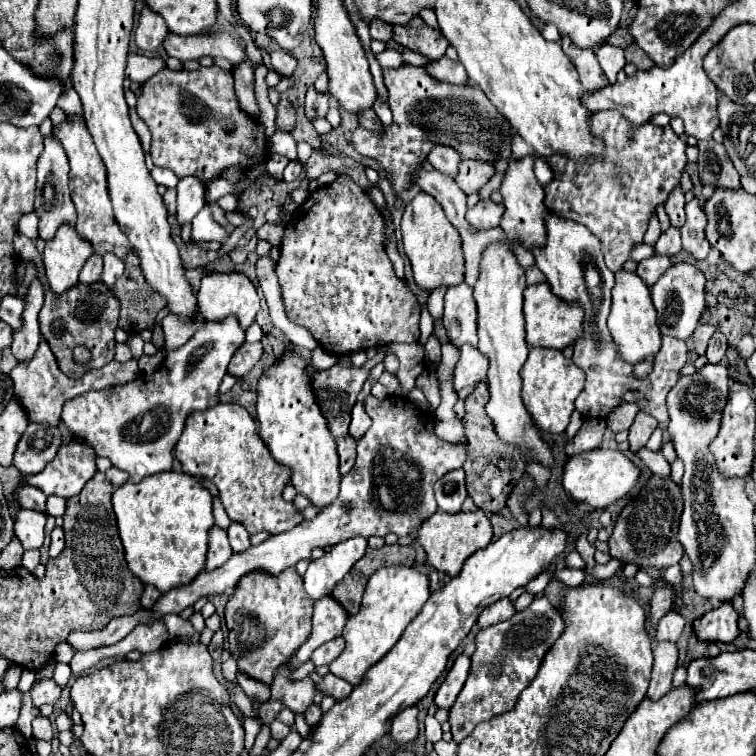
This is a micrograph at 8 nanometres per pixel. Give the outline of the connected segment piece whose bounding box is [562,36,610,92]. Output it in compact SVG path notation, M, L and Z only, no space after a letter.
M568 36L562 38L562 50L566 52L566 56L576 66L584 92L598 92L598 90L610 86L610 82L608 82L606 74L602 72L602 68L600 68L600 64L598 64L592 50L582 50L582 48L574 46L568 40Z

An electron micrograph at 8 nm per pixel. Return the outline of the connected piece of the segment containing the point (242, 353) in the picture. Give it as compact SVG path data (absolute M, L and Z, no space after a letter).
M244 342L242 348L238 348L238 352L232 356L228 372L232 376L238 376L238 378L244 376L246 372L250 372L262 360L262 354L264 354L264 348L262 348L260 342L254 342L254 344Z

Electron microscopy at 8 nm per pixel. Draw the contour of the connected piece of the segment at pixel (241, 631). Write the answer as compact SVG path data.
M286 568L278 576L260 570L240 578L226 604L228 642L232 656L238 660L238 670L270 684L278 668L310 636L312 610L314 600L304 592L302 576L296 568Z

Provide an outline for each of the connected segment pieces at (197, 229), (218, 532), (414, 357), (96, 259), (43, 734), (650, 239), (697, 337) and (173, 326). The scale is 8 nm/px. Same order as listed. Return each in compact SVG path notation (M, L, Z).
M206 206L204 210L200 210L200 212L196 214L196 218L192 220L192 240L202 240L202 242L216 240L216 242L224 244L224 242L228 240L228 236L230 236L228 230L226 230L224 226L220 226L220 224L212 218L208 206Z
M212 526L208 534L208 560L206 570L216 570L220 564L224 564L232 556L232 548L228 542L226 530Z
M388 344L384 346L386 354L396 354L400 358L398 378L406 392L414 388L416 378L424 372L424 344Z
M92 254L88 258L88 262L84 264L82 272L80 272L80 282L82 284L92 284L92 282L96 282L100 278L100 274L102 274L102 256Z
M38 716L32 722L32 728L34 728L34 738L36 740L46 740L46 742L52 740L52 722L46 716Z
M650 216L650 226L648 226L648 232L646 232L646 236L644 236L644 242L646 244L650 244L650 246L654 246L656 244L656 240L658 240L658 236L660 236L660 222L658 222L658 218L656 216Z
M700 324L694 334L692 334L692 340L694 340L694 348L696 348L696 354L704 354L706 352L706 346L708 346L708 340L710 336L716 332L716 328L712 324Z
M166 316L162 320L162 330L164 330L164 346L162 346L162 354L166 356L170 350L180 348L194 332L196 326L194 324L180 324L176 320L176 316Z

